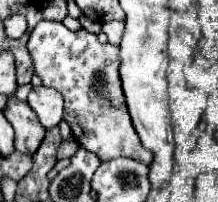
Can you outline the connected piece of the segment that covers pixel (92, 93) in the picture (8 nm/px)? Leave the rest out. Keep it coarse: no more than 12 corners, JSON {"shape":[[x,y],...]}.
{"shape":[[60,21],[34,27],[34,75],[64,97],[64,121],[100,161],[142,147],[116,45]]}

